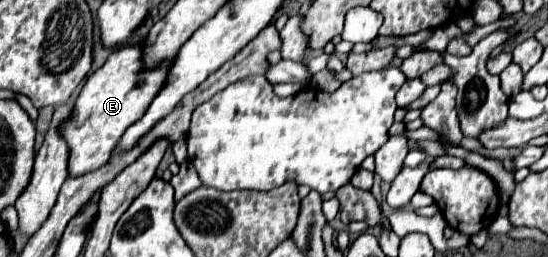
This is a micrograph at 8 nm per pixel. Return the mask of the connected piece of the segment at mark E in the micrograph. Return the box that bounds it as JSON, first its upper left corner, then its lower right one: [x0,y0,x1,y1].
[59,44,171,178]

